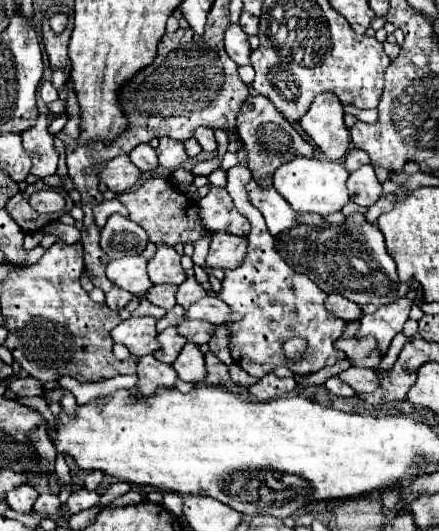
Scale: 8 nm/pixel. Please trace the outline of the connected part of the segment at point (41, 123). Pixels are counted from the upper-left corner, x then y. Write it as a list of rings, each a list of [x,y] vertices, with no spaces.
[[[41,113],[37,119],[37,125],[27,129],[21,135],[25,151],[29,151],[29,155],[33,157],[31,173],[39,179],[57,173],[57,161],[59,161],[59,155],[53,147],[53,139],[51,139],[47,127],[49,127],[49,115]]]

